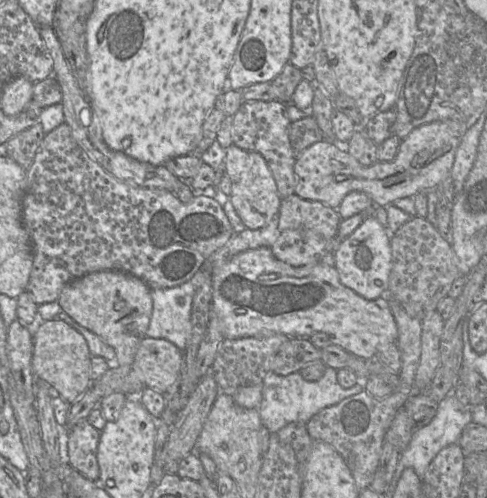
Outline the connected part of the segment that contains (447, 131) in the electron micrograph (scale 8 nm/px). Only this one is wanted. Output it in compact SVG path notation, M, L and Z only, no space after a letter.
M436 121L415 128L400 143L396 157L389 162L363 166L348 151L341 150L333 140L322 140L306 148L295 163L295 193L306 200L323 202L337 209L352 191L368 194L375 205L393 205L396 200L415 196L419 191L440 186L451 174L460 144L459 125L452 121Z

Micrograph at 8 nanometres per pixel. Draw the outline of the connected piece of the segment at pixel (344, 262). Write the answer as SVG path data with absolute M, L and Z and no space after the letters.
M367 217L350 236L342 240L334 267L340 282L367 300L376 300L388 293L392 269L391 236L376 217Z

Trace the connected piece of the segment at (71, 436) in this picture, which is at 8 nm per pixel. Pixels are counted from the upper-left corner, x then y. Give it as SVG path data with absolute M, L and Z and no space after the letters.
M87 419L79 421L68 430L68 463L87 479L96 482L100 470L97 448L100 431Z

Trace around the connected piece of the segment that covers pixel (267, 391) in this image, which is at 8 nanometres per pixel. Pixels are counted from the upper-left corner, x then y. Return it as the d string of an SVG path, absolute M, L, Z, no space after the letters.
M327 367L324 375L318 381L305 380L300 372L287 376L277 375L268 371L263 380L262 402L259 406L259 414L262 425L271 433L275 433L286 425L299 422L307 422L321 410L335 406L344 399L364 391L365 382L357 382L351 388L344 389L337 380L337 370Z

